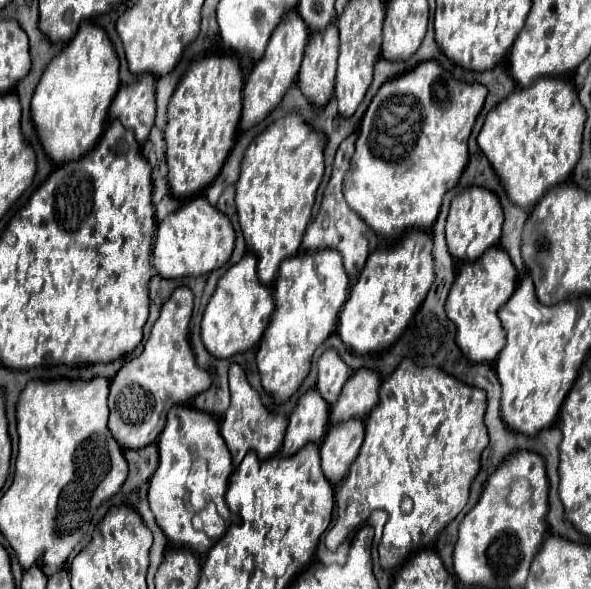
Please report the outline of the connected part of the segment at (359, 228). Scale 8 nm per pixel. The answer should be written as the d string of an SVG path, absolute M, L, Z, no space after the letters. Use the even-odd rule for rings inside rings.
M352 133L350 137L346 137L340 147L338 147L338 153L336 153L336 159L334 159L334 167L332 167L332 177L330 177L330 183L324 191L324 197L322 197L322 203L320 203L320 211L318 215L310 221L306 233L304 233L304 239L302 239L302 247L308 249L308 251L316 251L316 249L326 249L326 247L332 247L336 251L340 251L342 259L344 259L344 269L346 273L350 275L350 279L356 279L358 273L362 271L368 255L376 249L378 245L378 237L376 233L346 205L344 197L342 197L342 179L344 175L348 173L348 167L350 167L350 161L352 161L352 151L354 151L354 143L356 143L356 133Z

